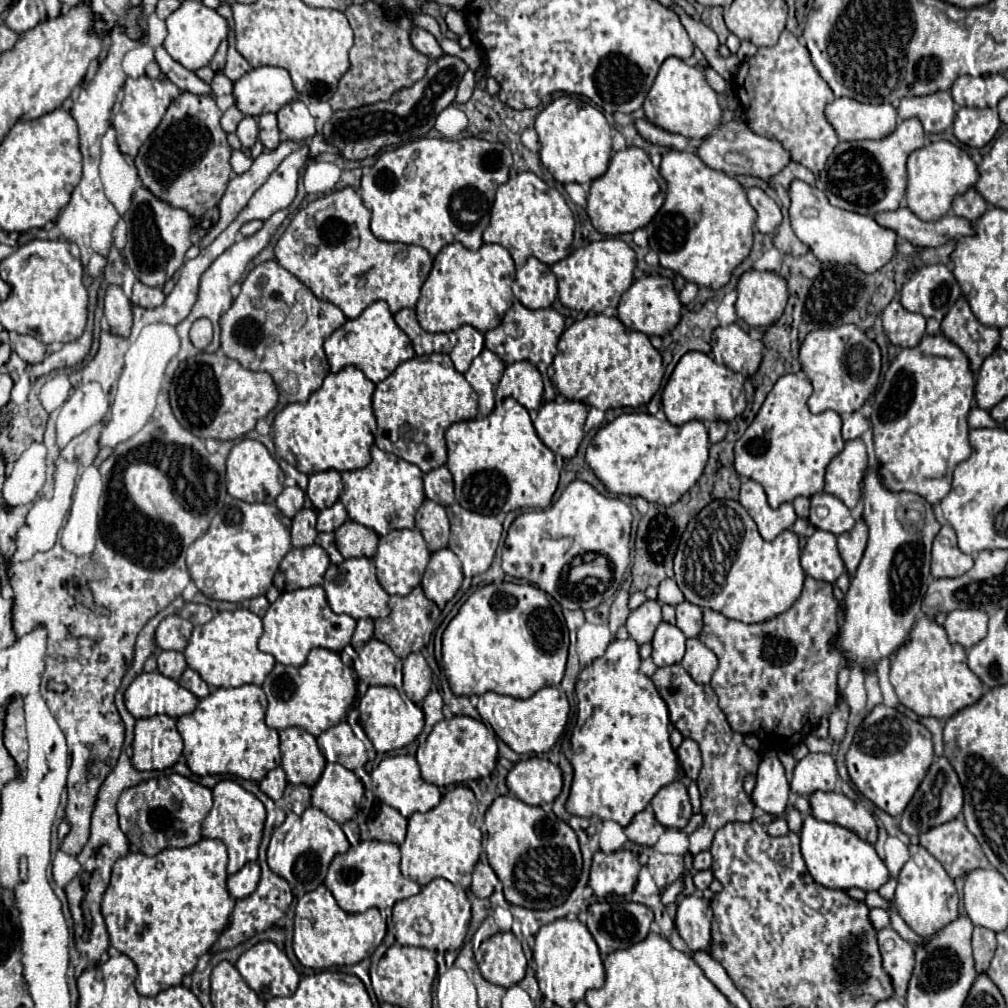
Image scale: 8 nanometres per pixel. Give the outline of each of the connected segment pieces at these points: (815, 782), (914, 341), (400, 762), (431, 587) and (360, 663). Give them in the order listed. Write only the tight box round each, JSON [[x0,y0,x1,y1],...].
[[791,753,837,797],[881,297,925,347],[371,755,441,817],[421,549,463,609],[355,639,401,689]]

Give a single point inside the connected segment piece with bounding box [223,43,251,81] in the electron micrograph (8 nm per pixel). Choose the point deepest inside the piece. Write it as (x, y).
(236, 67)

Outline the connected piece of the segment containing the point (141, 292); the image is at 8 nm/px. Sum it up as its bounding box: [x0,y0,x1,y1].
[131,281,165,309]

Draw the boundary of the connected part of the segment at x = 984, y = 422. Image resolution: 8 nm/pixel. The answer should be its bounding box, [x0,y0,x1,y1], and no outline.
[969,407,1001,429]

